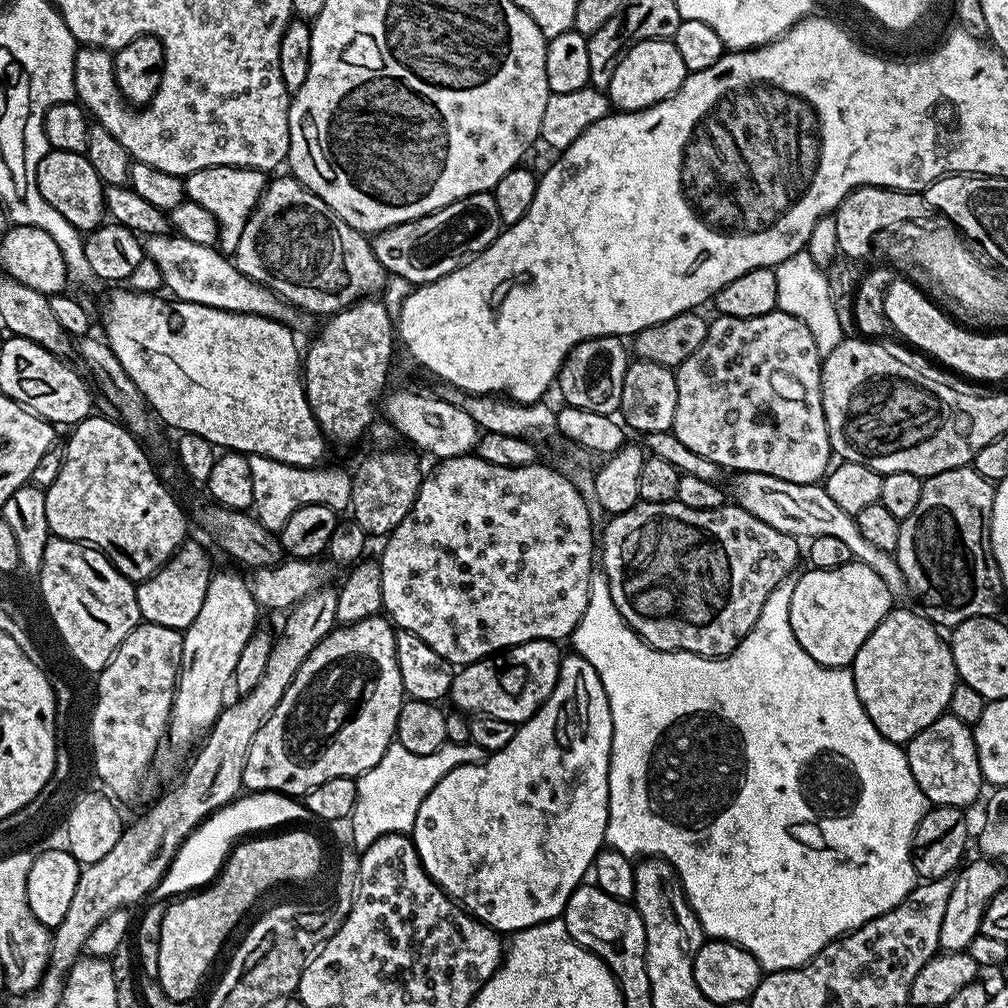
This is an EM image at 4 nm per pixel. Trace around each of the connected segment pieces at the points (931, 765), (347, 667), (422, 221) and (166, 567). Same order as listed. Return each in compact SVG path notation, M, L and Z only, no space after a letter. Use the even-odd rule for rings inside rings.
M951 714L940 716L906 745L914 782L926 794L929 805L967 809L985 787L984 775L978 766L978 750L972 728Z
M377 614L370 618L362 618L362 622L333 628L329 636L322 638L322 642L318 642L318 646L314 646L314 650L310 650L306 662L302 662L298 674L294 674L294 682L290 682L286 694L282 694L282 702L278 702L278 706L274 706L270 718L260 727L258 734L254 734L254 742L250 742L246 770L242 770L242 782L248 792L281 792L283 796L302 798L307 792L314 790L314 786L322 786L322 782L330 782L330 778L346 778L347 776L355 778L381 761L382 755L395 739L398 714L406 699L401 670L398 668L396 633L392 622L387 617Z
M475 192L442 210L434 210L422 218L390 226L390 230L375 233L370 243L378 262L385 273L401 276L409 280L409 285L429 284L466 262L470 262L486 246L490 246L500 236L502 225L498 214L498 205L494 203L491 192Z
M191 542L181 544L180 549L149 580L142 580L136 584L141 621L181 630L188 628L190 622L198 618L198 610L202 610L206 586L210 586L213 571L212 560L202 545Z

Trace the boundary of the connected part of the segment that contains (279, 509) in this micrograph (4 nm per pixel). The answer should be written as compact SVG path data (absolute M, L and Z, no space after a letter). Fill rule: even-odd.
M250 456L250 478L254 482L254 515L262 526L271 532L283 533L286 518L298 510L298 506L325 504L337 514L343 513L352 503L352 477L340 468L299 468L286 462L274 462L274 458Z

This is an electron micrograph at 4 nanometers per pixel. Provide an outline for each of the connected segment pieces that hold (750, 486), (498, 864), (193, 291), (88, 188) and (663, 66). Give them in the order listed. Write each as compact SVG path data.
M742 472L733 480L736 480L732 484L732 492L736 495L733 497L735 503L741 508L754 514L756 518L762 518L762 522L766 522L768 526L774 526L774 530L797 538L814 536L842 538L842 542L846 542L846 547L850 549L853 561L870 566L870 570L874 570L874 574L878 574L882 582L886 582L893 597L900 598L900 595L905 595L904 575L895 555L878 550L878 546L870 546L870 542L862 538L862 530L856 525L856 517L846 514L846 510L841 510L834 503L834 498L826 494L823 486L782 482L782 478L774 478L770 474L758 474L757 472Z
M575 654L565 655L560 661L560 673L550 698L546 698L544 705L529 720L517 727L514 738L510 738L510 746L502 746L502 750L491 753L484 763L463 764L450 770L450 774L446 774L442 782L438 782L438 786L434 786L434 790L430 790L426 798L422 798L422 806L418 806L418 818L414 818L410 835L426 874L447 894L449 900L455 900L464 911L501 934L515 934L523 928L533 928L545 924L547 920L563 917L570 894L574 894L576 887L587 877L584 876L587 872L589 875L597 854L606 844L604 835L608 825L608 763L611 757L612 719L606 690L594 666L590 666L586 658Z
M169 233L150 235L145 237L142 243L145 257L158 266L162 273L164 288L170 290L169 293L175 299L214 309L224 309L227 312L254 313L256 316L270 317L291 328L299 328L298 326L304 325L307 320L295 305L282 300L268 287L242 275L236 264L213 245L192 243L184 236Z
M57 148L48 151L36 167L36 185L42 198L46 198L46 202L50 202L50 206L54 206L54 210L58 210L58 214L62 214L62 218L66 218L66 222L70 222L70 226L77 228L80 233L87 234L105 223L103 191L106 186L82 152L67 152Z
M671 40L638 42L630 50L626 50L618 66L614 66L606 95L613 109L640 112L675 94L688 73L686 62L682 62L682 54L678 54L678 46L674 46Z

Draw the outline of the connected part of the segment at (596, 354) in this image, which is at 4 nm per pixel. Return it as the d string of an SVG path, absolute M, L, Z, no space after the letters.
M599 336L578 342L560 368L558 389L563 403L569 408L594 410L594 414L612 416L619 413L622 402L622 378L630 363L630 348L621 337Z

